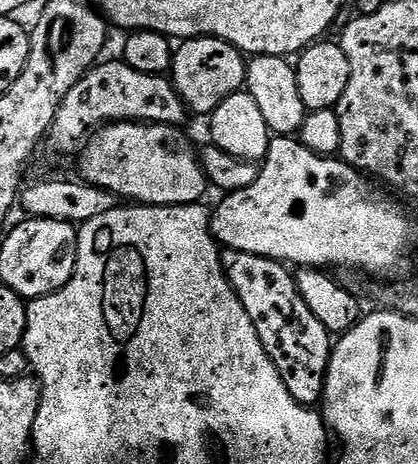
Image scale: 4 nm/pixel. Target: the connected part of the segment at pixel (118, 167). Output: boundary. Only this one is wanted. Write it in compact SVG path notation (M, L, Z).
M116 122L106 125L82 145L83 157L79 160L79 168L83 171L82 179L88 184L96 184L99 188L116 193L122 199L124 196L127 199L124 201L138 202L143 206L198 204L204 199L203 195L209 192L209 181L203 173L203 163L199 160L197 148L191 145L190 138L183 130L174 124Z

